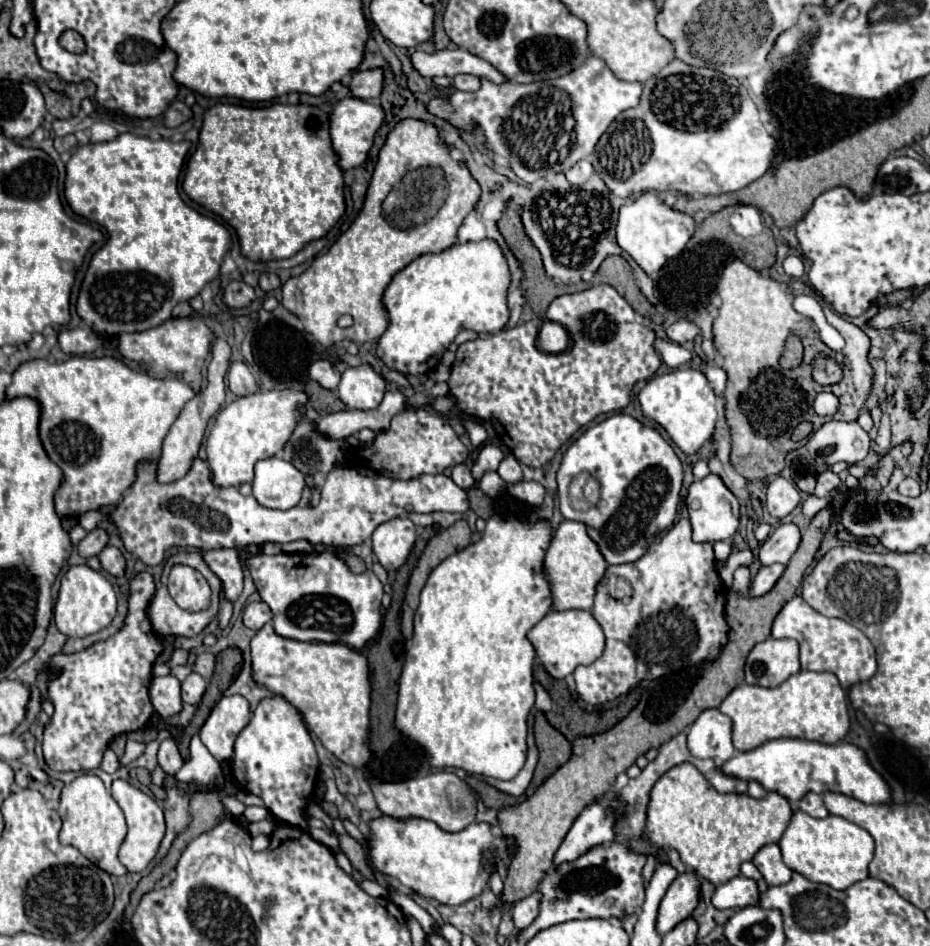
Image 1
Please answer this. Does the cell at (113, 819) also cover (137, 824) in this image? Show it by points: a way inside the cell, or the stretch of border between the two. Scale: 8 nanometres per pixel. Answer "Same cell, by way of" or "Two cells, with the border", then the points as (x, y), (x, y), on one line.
Two cells, with the border (110, 790), (114, 800), (118, 802), (125, 816), (127, 834), (120, 846), (118, 858), (127, 868), (127, 872)

